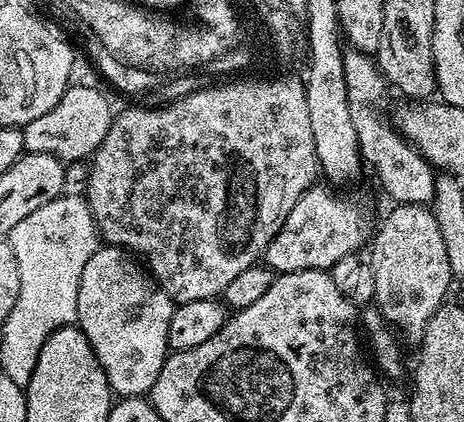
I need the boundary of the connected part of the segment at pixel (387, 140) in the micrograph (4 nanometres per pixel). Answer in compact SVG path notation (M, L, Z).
M344 51L345 87L350 117L357 132L362 159L375 167L375 176L385 195L395 204L430 205L435 198L435 172L432 164L401 135L390 119L383 117L383 99L389 85L379 65L366 52Z

